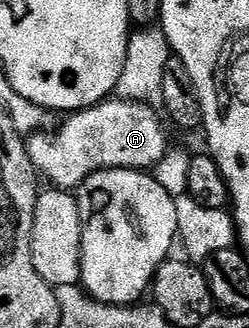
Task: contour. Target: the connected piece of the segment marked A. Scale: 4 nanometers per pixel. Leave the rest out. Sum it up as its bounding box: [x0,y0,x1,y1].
[28,97,171,189]

